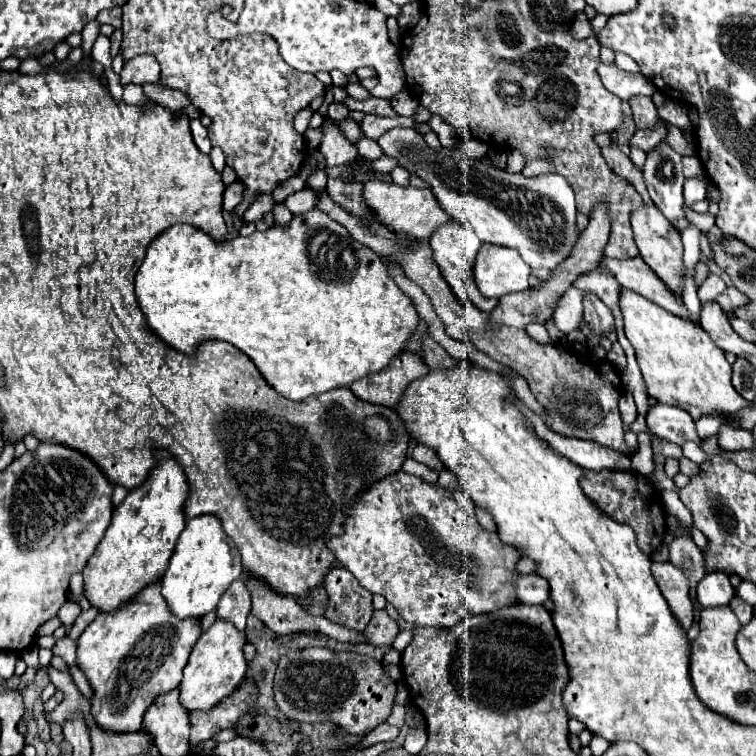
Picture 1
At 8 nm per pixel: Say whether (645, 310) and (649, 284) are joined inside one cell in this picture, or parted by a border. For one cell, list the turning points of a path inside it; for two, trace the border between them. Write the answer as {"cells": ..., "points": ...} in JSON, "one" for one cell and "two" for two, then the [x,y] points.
{"cells":"two","points":[[623,289],[633,290],[644,298],[651,300],[654,304],[661,306],[664,310],[675,314],[677,317],[685,318],[699,325]]}

